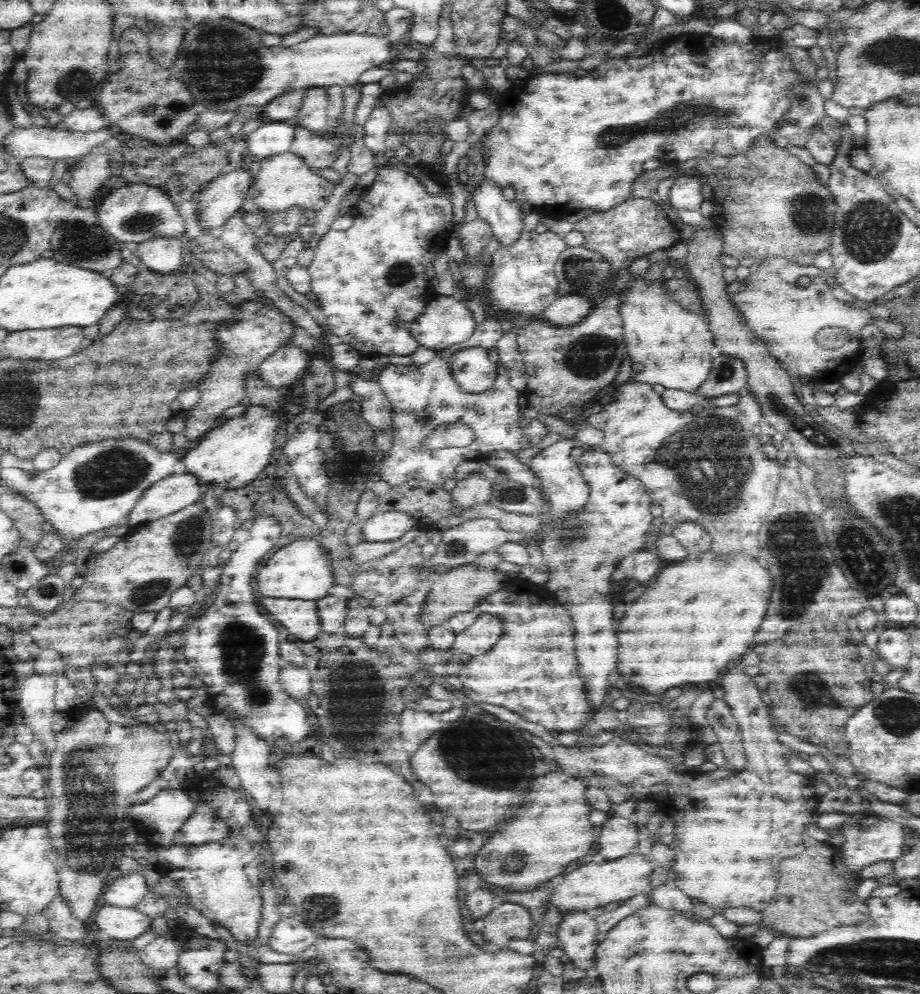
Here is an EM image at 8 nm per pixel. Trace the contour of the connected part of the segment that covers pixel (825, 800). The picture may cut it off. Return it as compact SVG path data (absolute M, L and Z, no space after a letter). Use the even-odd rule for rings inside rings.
M838 787L836 789L831 788L826 795L819 797L815 811L818 817L823 814L834 813L854 815L858 812L868 812L871 807L870 802L866 802L852 791Z

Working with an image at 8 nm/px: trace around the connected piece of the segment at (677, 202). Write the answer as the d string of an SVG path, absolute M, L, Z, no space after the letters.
M688 172L678 178L668 194L670 208L679 214L680 210L697 210L702 206L704 197L700 193L702 186L702 175L697 172Z

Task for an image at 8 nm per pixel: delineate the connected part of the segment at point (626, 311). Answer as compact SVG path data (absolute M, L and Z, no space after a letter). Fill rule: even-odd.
M628 270L616 273L611 280L610 291L627 290L621 304L621 317L626 351L632 359L629 380L648 386L660 384L665 390L698 394L712 370L710 350L715 346L714 338L704 314L694 314L668 298L664 291L665 281L664 275L653 285L646 283L644 277L632 281Z

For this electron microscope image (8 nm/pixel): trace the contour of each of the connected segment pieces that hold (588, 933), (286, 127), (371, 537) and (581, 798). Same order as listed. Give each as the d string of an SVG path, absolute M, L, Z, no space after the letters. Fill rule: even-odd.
M584 910L566 912L559 921L557 944L566 953L565 959L577 968L592 972L597 946L595 937L599 932L595 913Z
M265 121L263 126L247 135L248 149L256 159L265 159L291 151L295 130L292 122Z
M377 511L362 526L366 542L390 542L404 536L412 526L414 519L405 512Z
M568 769L550 770L544 776L536 778L514 818L510 818L502 826L502 830L496 832L488 844L483 844L482 850L477 851L474 872L478 874L474 874L474 877L506 891L527 892L538 889L560 874L567 873L568 870L564 868L570 862L590 855L595 849L608 861L633 853L642 828L636 824L633 817L614 817L601 826L602 830L594 830L590 824L592 809L585 794L588 787L582 777L572 775ZM542 818L546 818L546 822L534 822ZM514 854L524 856L524 866L516 872L506 868L508 858L514 858Z

